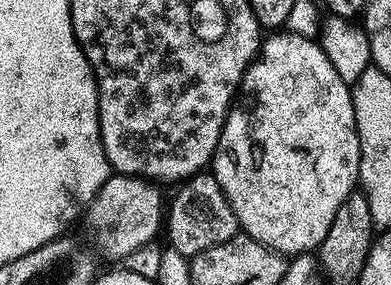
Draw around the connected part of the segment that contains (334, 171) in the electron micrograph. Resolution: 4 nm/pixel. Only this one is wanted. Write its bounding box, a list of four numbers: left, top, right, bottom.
[210,31,360,255]

